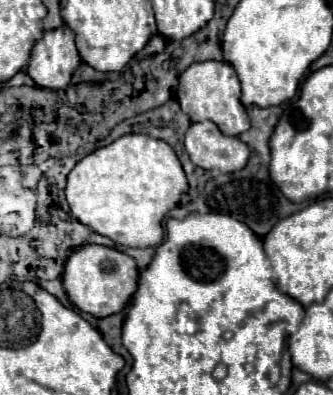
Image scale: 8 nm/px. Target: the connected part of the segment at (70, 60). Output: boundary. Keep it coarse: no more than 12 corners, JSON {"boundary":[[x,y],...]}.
{"boundary":[[69,26],[47,30],[31,50],[37,86],[67,88],[81,64]]}

